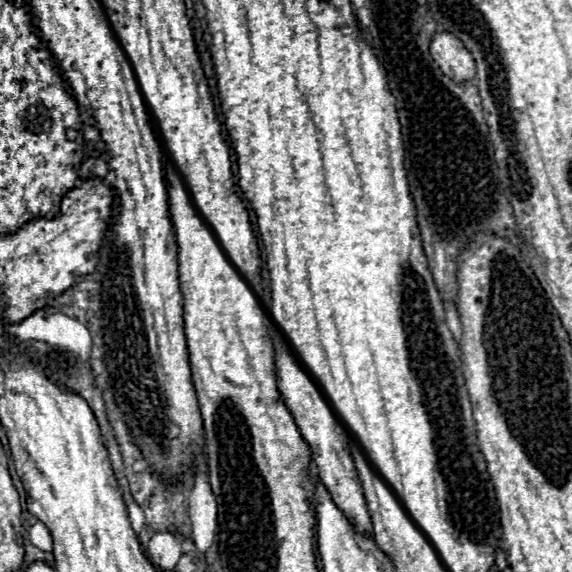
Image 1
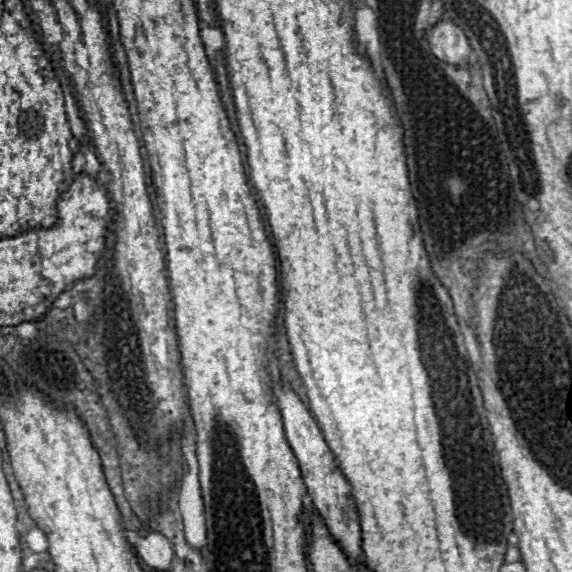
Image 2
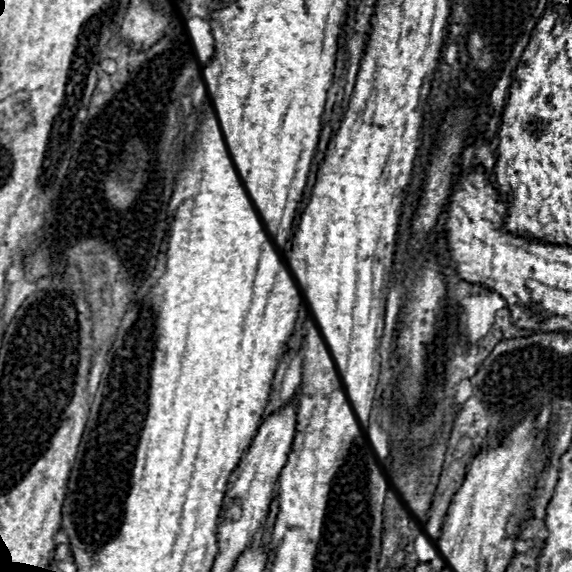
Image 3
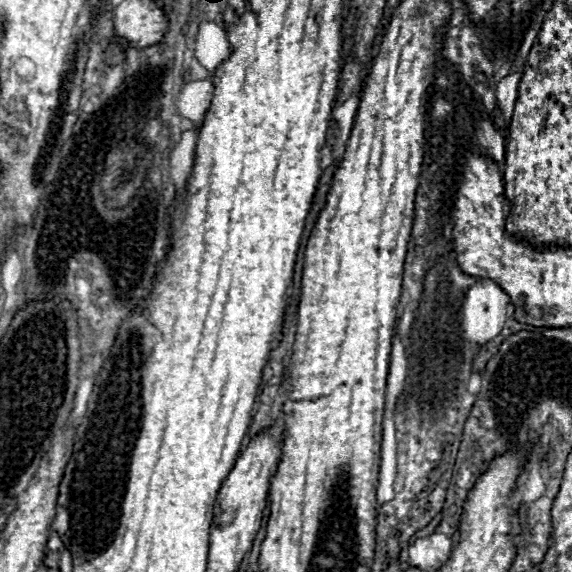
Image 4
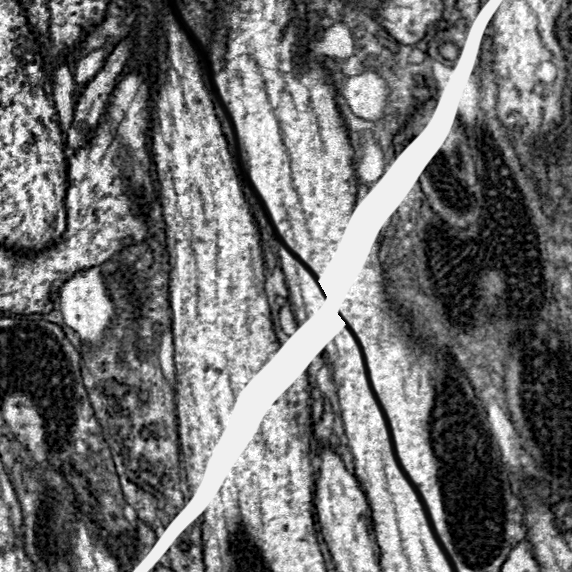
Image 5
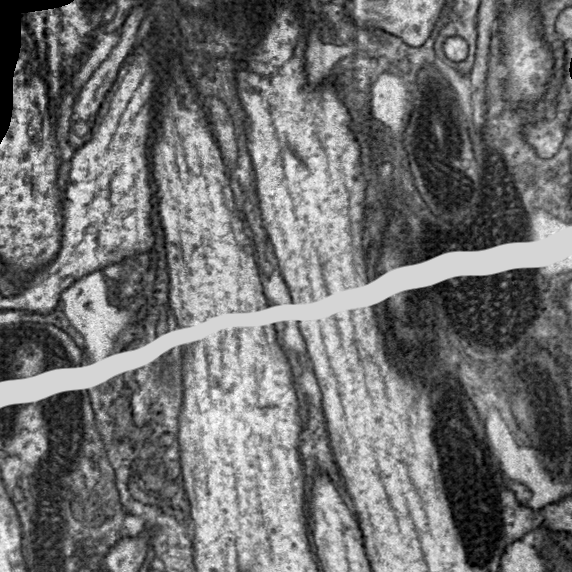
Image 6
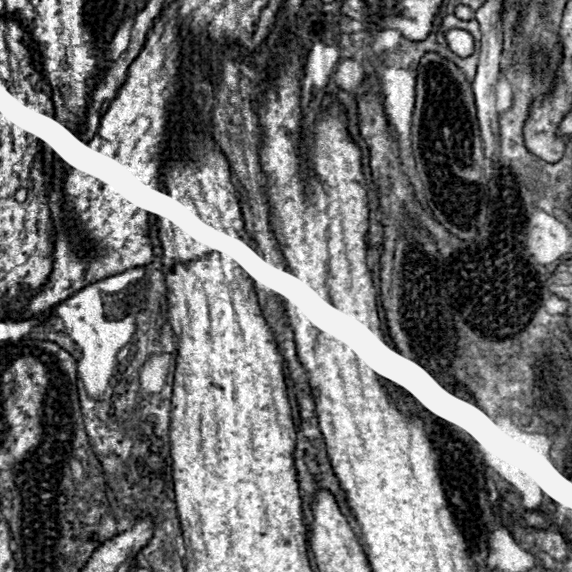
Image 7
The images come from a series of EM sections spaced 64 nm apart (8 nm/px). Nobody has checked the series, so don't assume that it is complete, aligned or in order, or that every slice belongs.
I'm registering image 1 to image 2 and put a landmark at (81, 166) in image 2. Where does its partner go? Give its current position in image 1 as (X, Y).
(88, 162)

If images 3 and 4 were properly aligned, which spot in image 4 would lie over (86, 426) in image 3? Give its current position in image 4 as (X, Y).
(80, 429)

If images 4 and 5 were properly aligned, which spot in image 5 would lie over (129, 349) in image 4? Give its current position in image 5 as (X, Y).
(447, 360)

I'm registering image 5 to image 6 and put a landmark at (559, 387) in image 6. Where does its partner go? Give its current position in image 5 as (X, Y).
(566, 393)

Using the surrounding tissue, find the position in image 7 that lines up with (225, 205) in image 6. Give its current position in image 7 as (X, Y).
(231, 204)

